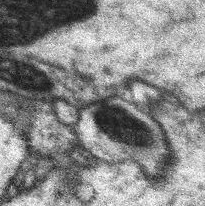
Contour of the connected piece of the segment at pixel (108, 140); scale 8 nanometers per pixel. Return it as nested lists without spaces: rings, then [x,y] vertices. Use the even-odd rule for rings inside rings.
[[[106,98],[78,109],[79,120],[71,128],[79,138],[84,153],[99,161],[113,165],[121,160],[135,160],[141,165],[147,178],[154,180],[162,174],[161,167],[169,160],[171,150],[167,148],[165,134],[161,126],[135,104],[123,98]]]

